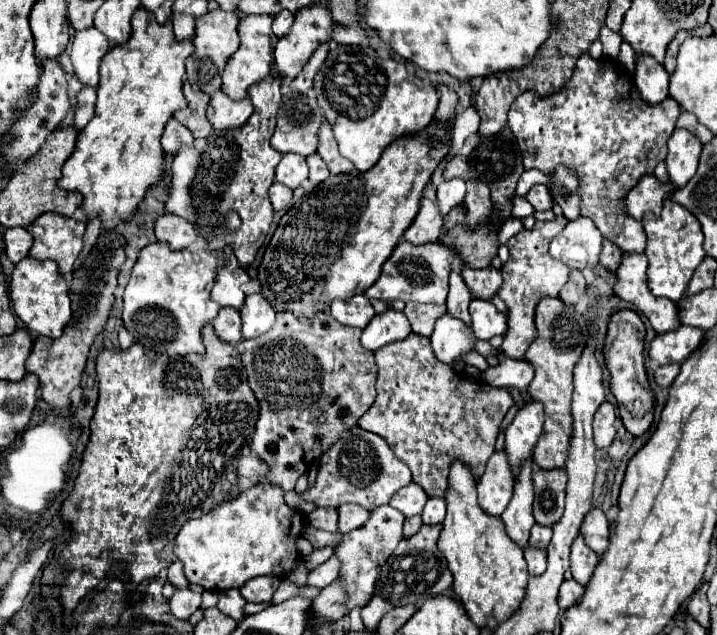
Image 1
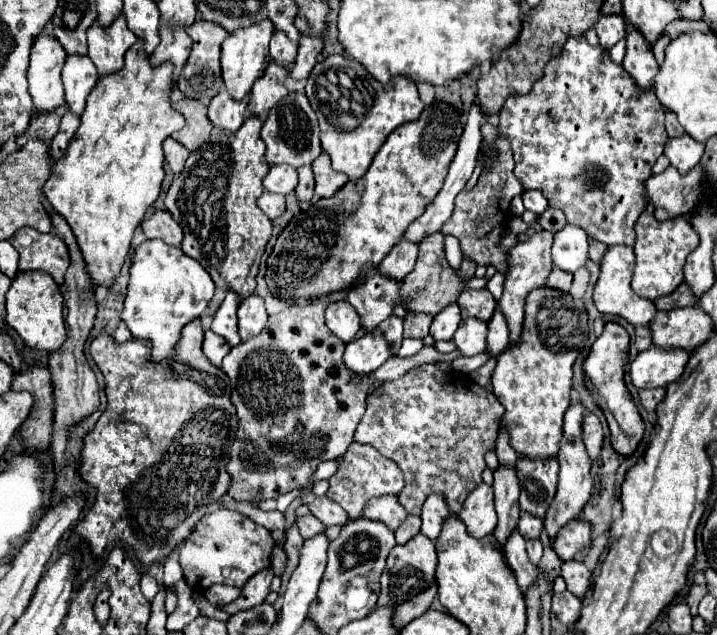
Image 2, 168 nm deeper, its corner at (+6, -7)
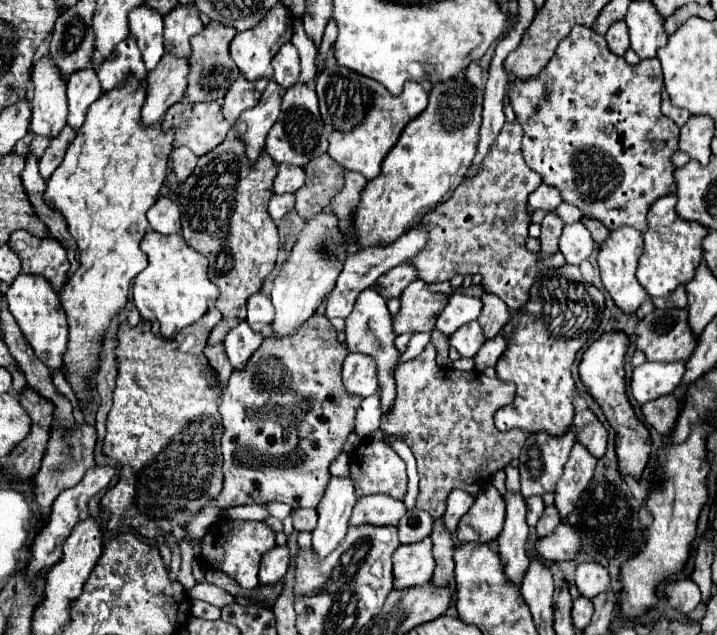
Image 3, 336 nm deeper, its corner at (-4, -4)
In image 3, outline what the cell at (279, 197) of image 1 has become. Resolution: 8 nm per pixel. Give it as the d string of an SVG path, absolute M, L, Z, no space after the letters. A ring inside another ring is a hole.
M285 193L285 195L273 195L271 201L269 201L267 211L269 211L271 219L273 219L275 223L279 223L279 221L283 219L283 215L289 213L289 211L293 209L293 205L295 205L295 197L293 197L291 193Z

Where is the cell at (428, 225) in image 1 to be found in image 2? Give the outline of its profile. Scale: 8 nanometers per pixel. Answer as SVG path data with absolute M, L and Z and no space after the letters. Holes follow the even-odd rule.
M403 238L397 246L393 246L393 250L385 256L385 260L377 266L377 270L381 274L403 280L413 270L417 256L419 256L419 244L413 244Z

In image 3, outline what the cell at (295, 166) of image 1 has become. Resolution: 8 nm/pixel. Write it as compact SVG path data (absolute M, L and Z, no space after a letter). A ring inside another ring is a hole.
M279 165L273 191L275 193L295 193L305 183L305 171L295 165Z

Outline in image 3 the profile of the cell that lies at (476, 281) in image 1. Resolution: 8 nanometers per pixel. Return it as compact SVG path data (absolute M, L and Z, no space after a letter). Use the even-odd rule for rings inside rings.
M485 293L483 295L483 311L477 319L483 327L485 339L493 339L509 319L511 319L511 311L507 309L507 305L499 297Z

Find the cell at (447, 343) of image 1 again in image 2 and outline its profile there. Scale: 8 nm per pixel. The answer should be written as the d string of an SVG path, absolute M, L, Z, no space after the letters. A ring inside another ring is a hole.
M449 304L445 310L441 310L431 324L431 336L435 340L451 340L455 330L461 322L461 310L457 304Z

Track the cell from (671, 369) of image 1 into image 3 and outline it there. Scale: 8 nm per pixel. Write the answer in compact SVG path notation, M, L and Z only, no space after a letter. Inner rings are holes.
M673 395L659 397L655 401L649 401L641 407L641 413L645 421L661 435L669 435L675 427L675 421L679 417L679 403Z

